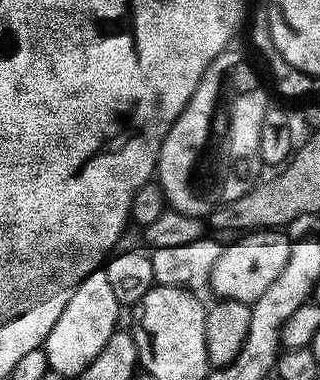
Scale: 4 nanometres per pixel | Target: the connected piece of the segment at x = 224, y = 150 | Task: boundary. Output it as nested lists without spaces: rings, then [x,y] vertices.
[[[226,58],[209,65],[205,77],[199,82],[195,94],[187,102],[179,118],[171,126],[163,146],[159,150],[156,183],[165,191],[168,207],[188,216],[208,217],[210,213],[230,206],[247,194],[258,183],[257,175],[263,171],[259,134],[265,112],[271,100],[265,97],[265,88],[249,64],[232,64]]]

